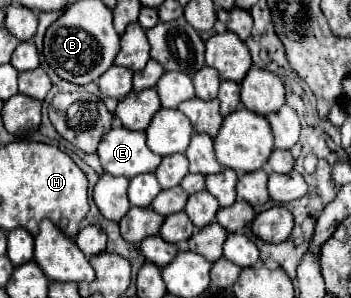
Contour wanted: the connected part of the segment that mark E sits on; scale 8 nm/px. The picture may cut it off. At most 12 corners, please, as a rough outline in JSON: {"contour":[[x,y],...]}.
{"contour":[[114,126],[98,146],[104,172],[134,178],[162,156],[146,134]]}

